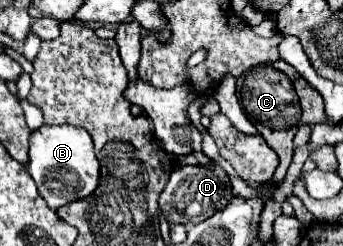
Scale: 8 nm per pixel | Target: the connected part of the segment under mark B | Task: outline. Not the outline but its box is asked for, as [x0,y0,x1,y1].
[29,124,99,210]

